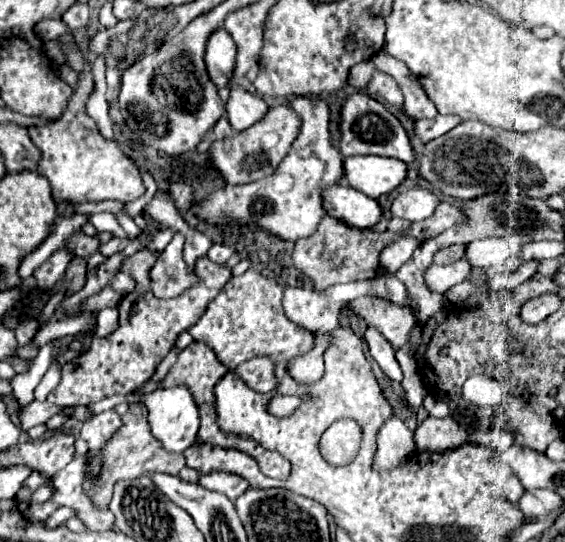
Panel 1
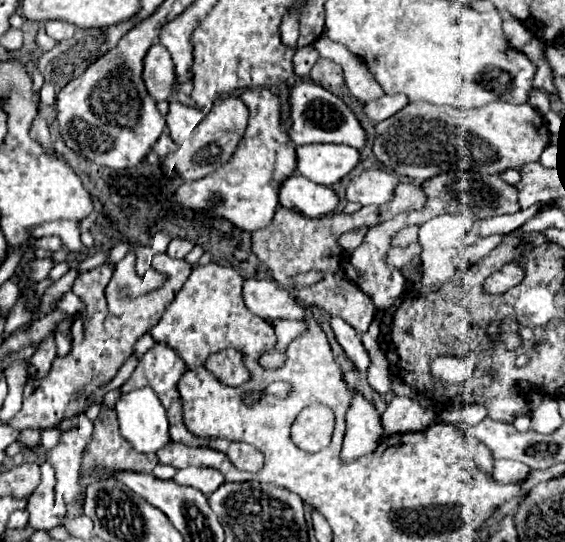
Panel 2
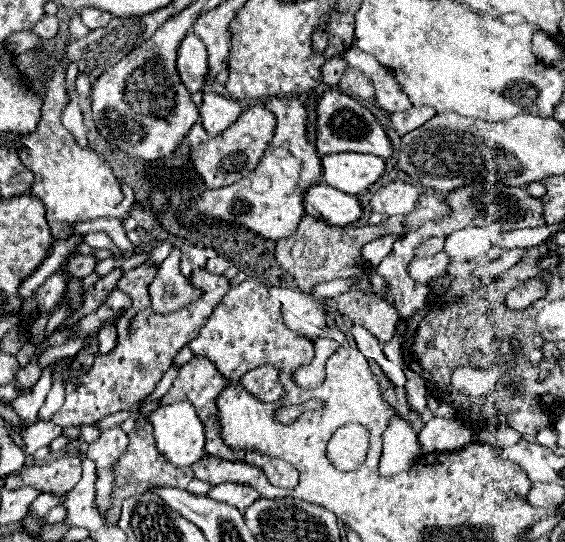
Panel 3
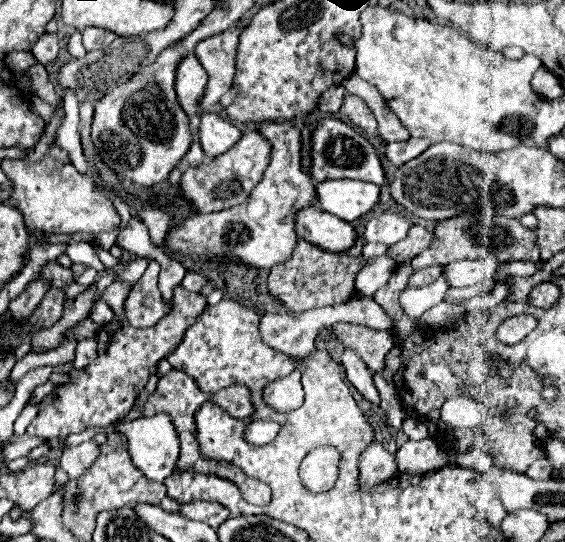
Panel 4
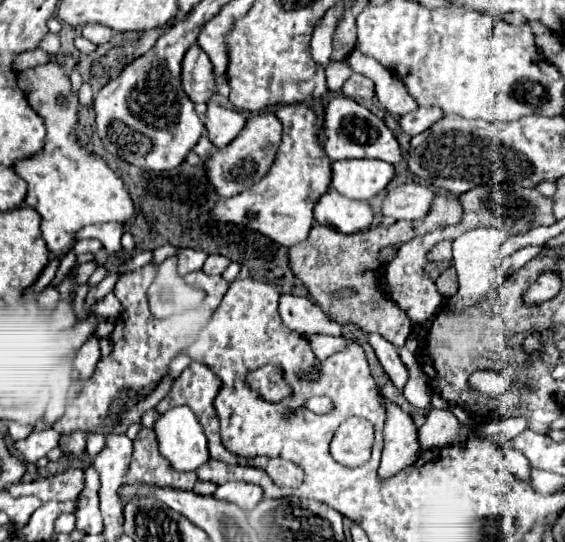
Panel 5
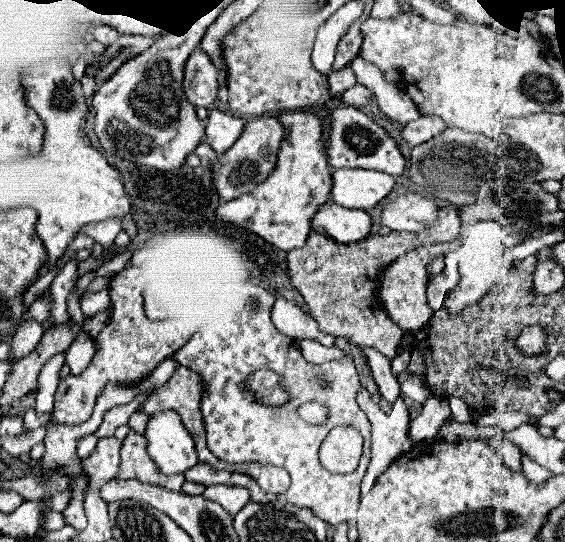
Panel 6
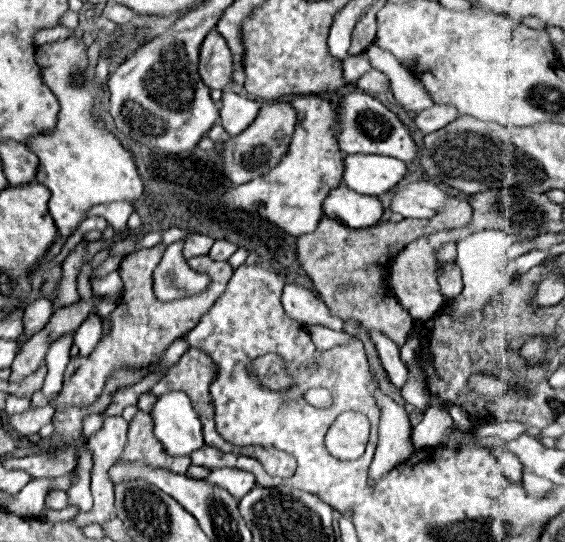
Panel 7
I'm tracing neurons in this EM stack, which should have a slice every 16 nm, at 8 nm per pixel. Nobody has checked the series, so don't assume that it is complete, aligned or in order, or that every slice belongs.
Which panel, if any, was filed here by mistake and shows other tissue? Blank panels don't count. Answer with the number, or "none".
none

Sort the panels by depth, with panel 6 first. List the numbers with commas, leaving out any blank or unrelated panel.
6, 7, 5, 2, 3, 1, 4

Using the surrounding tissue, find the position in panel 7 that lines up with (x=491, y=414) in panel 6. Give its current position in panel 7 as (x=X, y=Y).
(x=492, y=423)

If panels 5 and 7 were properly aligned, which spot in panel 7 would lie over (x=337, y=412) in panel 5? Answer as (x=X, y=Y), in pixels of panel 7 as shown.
(x=334, y=405)

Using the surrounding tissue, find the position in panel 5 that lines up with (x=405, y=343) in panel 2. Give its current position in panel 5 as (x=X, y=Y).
(x=442, y=356)

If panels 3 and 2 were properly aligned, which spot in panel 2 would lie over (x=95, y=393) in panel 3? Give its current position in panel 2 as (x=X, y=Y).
(x=52, y=397)

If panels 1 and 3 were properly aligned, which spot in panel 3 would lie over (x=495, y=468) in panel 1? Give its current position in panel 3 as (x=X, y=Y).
(x=503, y=465)

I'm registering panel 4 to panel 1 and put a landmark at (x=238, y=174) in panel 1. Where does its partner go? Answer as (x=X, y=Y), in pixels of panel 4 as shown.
(x=213, y=202)

